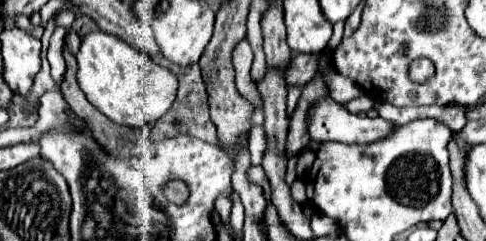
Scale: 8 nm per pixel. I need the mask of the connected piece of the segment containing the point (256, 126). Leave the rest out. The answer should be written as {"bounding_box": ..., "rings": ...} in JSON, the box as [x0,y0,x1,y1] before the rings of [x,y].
{"bounding_box":[249,107,267,165],"rings":[[[255,107],[255,111],[253,111],[253,131],[249,135],[249,151],[251,151],[251,163],[253,165],[261,165],[265,147],[267,147],[267,137],[265,137],[265,129],[263,129],[263,109]]]}

